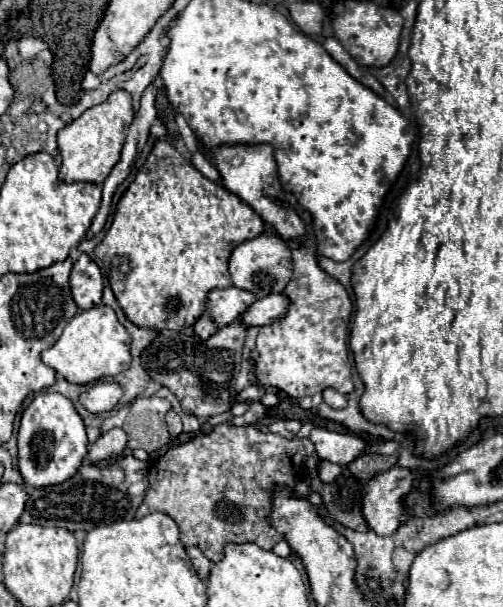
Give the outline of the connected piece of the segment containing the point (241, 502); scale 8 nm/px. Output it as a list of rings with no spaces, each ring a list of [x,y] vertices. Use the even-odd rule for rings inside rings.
[[[229,422],[213,428],[211,434],[199,434],[179,446],[169,448],[149,472],[149,490],[139,506],[135,518],[147,516],[151,512],[163,512],[171,516],[179,526],[179,538],[183,546],[197,546],[211,562],[223,558],[223,548],[227,542],[243,544],[255,542],[263,550],[271,550],[283,536],[269,524],[271,514],[271,494],[273,484],[285,484],[295,488],[297,472],[303,470],[303,462],[313,454],[313,442],[309,438],[287,440],[279,434],[261,432],[253,426],[233,426]]]

